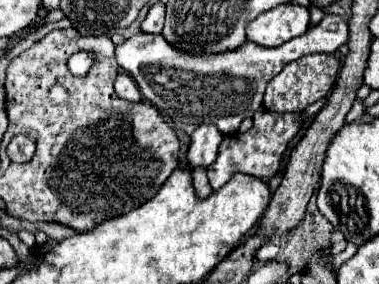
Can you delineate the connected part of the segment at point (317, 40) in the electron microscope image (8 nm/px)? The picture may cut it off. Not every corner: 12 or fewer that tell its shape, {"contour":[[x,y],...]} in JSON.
{"contour":[[325,16],[277,48],[183,54],[139,32],[121,70],[165,116],[227,136],[285,64],[347,44]]}

